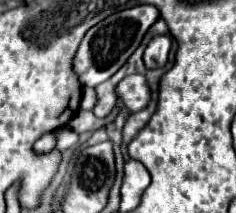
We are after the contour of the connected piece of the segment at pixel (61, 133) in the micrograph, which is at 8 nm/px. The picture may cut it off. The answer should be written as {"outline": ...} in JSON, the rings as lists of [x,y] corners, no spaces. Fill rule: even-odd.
{"outline":[[[68,127],[56,129],[54,137],[56,137],[56,149],[60,149],[60,151],[70,149],[70,147],[74,147],[78,143],[78,135],[74,135],[74,131],[68,131]]]}

